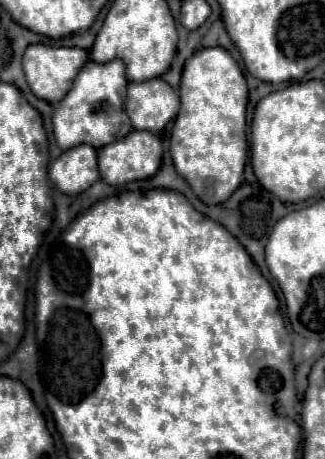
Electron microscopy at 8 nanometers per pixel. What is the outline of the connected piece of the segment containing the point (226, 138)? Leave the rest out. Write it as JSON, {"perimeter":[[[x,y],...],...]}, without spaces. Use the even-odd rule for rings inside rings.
{"perimeter":[[[223,47],[199,49],[187,59],[181,77],[181,109],[171,133],[175,169],[207,205],[219,205],[243,183],[247,161],[247,85],[243,71]]]}

